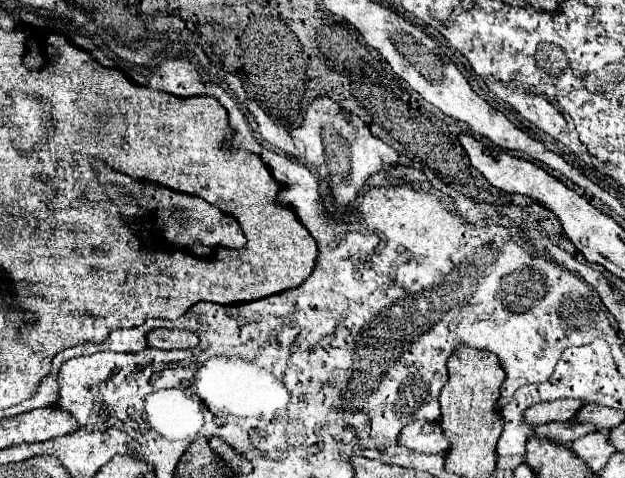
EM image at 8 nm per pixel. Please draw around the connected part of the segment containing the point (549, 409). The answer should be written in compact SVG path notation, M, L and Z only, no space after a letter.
M582 400L538 402L526 410L526 422L534 426L548 424L548 422L566 422L566 420L572 420L582 406L584 406Z

